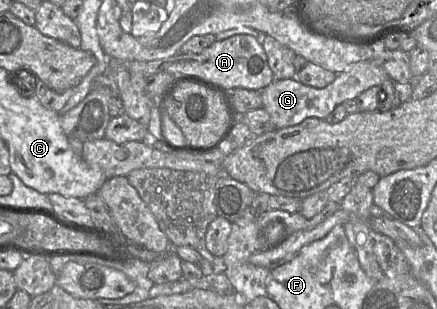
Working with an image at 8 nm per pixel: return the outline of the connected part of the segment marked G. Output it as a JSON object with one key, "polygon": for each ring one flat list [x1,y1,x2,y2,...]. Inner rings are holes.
{"polygon":[[366,59,348,66,337,74,328,86,318,89,299,82,296,77,274,80,262,89,262,107,269,113,273,129,282,129,300,124,306,118,326,119,327,116,346,100,356,99,361,93,374,86,382,85,389,77,373,59]]}

